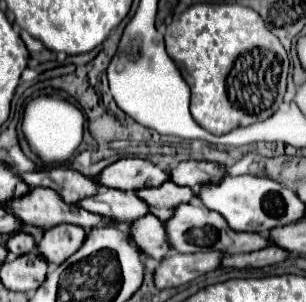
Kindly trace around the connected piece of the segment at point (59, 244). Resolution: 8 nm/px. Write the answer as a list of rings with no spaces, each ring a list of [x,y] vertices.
[[[56,225],[56,227],[46,229],[42,241],[38,243],[38,251],[46,261],[60,265],[72,253],[76,253],[76,249],[80,249],[84,241],[86,241],[86,231],[82,227]]]

